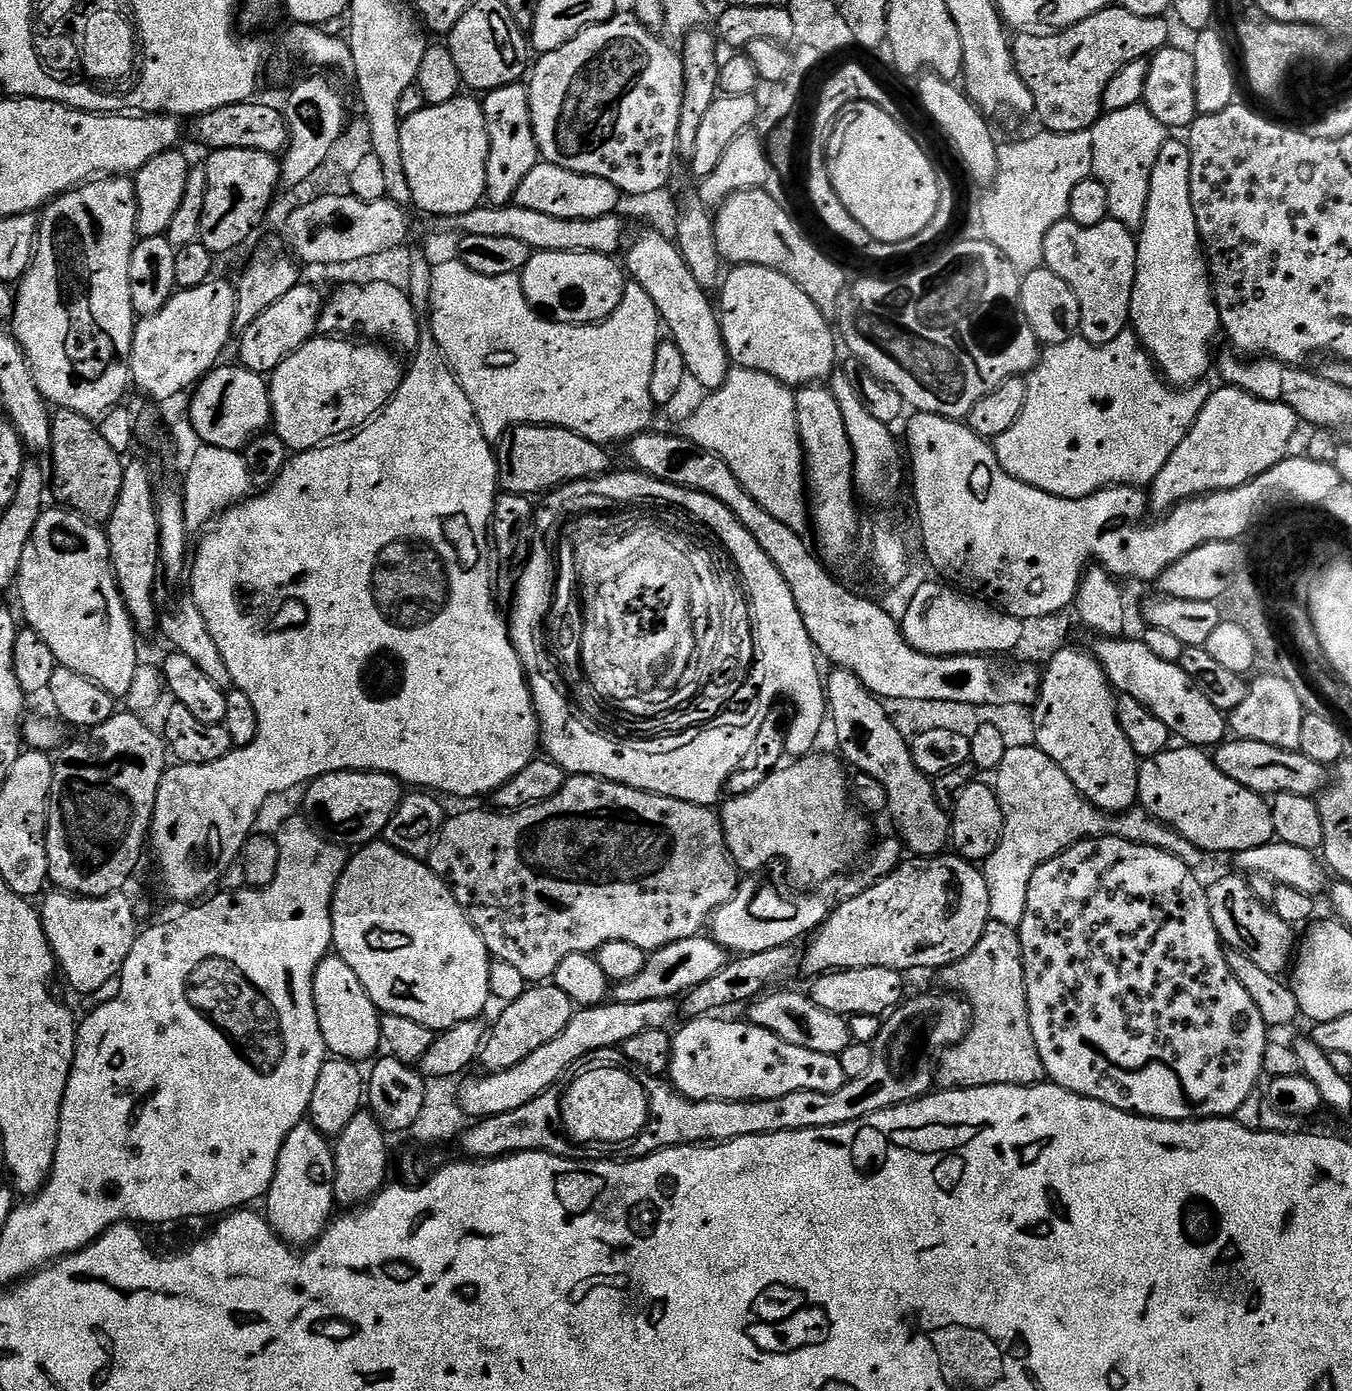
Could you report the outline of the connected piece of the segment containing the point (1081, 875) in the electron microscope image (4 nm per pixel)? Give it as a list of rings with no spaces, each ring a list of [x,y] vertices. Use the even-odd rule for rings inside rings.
[[[1093,836],[1090,840],[1080,840],[1074,846],[1064,848],[1062,854],[1050,858],[1050,862],[1042,862],[1038,870],[1030,878],[1030,886],[1026,890],[1026,914],[1019,926],[1020,945],[1022,946],[1022,962],[1024,963],[1024,977],[1026,978],[1026,1002],[1030,1014],[1030,1030],[1034,1030],[1034,1046],[1038,1046],[1038,1054],[1042,1058],[1044,1075],[1051,1083],[1059,1088],[1065,1088],[1067,1092],[1073,1092],[1079,1096],[1085,1096],[1091,1100],[1102,1102],[1106,1106],[1114,1106],[1123,1112],[1132,1112],[1136,1116],[1149,1116],[1151,1120],[1214,1120],[1217,1118],[1232,1118],[1236,1111],[1247,1102],[1256,1088],[1256,1083],[1264,1076],[1264,1055],[1266,1046],[1270,1043],[1270,1029],[1264,1023],[1262,1014],[1258,1014],[1258,1006],[1250,999],[1250,994],[1242,987],[1238,978],[1234,978],[1234,970],[1228,965],[1228,952],[1220,939],[1218,930],[1214,926],[1214,918],[1210,918],[1210,902],[1208,901],[1208,889],[1202,883],[1193,869],[1186,866],[1174,854],[1166,850],[1158,850],[1154,846],[1135,844],[1129,840],[1123,840],[1121,836]]]

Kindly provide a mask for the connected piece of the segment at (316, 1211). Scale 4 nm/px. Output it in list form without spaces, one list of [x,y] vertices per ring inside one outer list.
[[[311,1122],[294,1126],[294,1130],[290,1130],[286,1142],[282,1142],[282,1150],[278,1154],[278,1166],[274,1170],[272,1185],[266,1197],[266,1203],[268,1203],[266,1219],[272,1225],[273,1232],[285,1244],[289,1246],[311,1246],[319,1240],[323,1232],[328,1231],[328,1225],[334,1219],[332,1208],[337,1207],[334,1186],[332,1185],[335,1177],[336,1157],[329,1137],[323,1136]]]

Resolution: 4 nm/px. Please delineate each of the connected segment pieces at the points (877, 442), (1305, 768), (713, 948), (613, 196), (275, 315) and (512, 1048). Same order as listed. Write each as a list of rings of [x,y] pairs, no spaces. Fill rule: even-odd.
[[[833,371],[830,387],[842,410],[842,422],[846,422],[846,434],[852,447],[852,478],[859,499],[869,500],[872,504],[894,503],[900,496],[900,487],[906,484],[906,460],[902,455],[901,441],[900,444],[896,441],[889,425],[878,422],[878,418],[873,418],[866,406],[862,406],[844,371]]]
[[[1232,738],[1217,745],[1212,757],[1218,770],[1226,774],[1226,778],[1265,798],[1275,798],[1284,792],[1315,797],[1326,784],[1324,774],[1328,770],[1325,765],[1311,761],[1300,752],[1282,751],[1262,742]]]
[[[711,935],[682,938],[682,942],[670,942],[670,946],[662,946],[656,952],[647,953],[642,970],[638,970],[634,978],[619,981],[611,989],[610,996],[618,1004],[680,998],[693,988],[702,986],[702,982],[714,978],[714,974],[718,974],[718,970],[722,970],[729,959],[728,949],[712,939]]]
[[[541,162],[522,178],[522,186],[516,191],[515,207],[538,210],[538,214],[550,214],[550,218],[602,218],[613,215],[622,201],[621,192],[606,178],[594,178],[566,170],[557,164]]]
[[[301,282],[290,290],[290,294],[285,294],[281,300],[274,302],[266,314],[258,314],[246,330],[239,333],[238,343],[240,346],[239,363],[246,370],[270,374],[294,350],[298,350],[317,335],[316,327],[320,321],[320,309],[322,307],[322,295],[316,288],[311,288],[307,282]]]
[[[540,982],[535,986],[525,987],[522,998],[514,998],[514,1002],[503,1005],[499,1009],[500,1017],[487,1029],[484,1045],[480,1048],[478,1064],[485,1073],[510,1070],[510,1066],[518,1066],[522,1058],[530,1058],[538,1046],[546,1046],[546,1042],[554,1042],[562,1030],[570,1022],[574,1005],[558,986],[551,982]]]

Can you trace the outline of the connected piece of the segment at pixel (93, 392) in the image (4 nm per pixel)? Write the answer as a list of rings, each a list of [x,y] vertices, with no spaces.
[[[100,178],[95,182],[88,182],[81,187],[72,188],[68,192],[63,192],[56,199],[48,201],[39,213],[40,231],[36,242],[36,254],[32,257],[32,264],[28,267],[27,274],[24,275],[23,280],[19,281],[14,292],[16,311],[12,314],[10,332],[20,343],[24,357],[28,359],[36,389],[44,396],[49,405],[55,406],[57,409],[69,408],[89,418],[103,418],[109,410],[115,408],[117,404],[125,399],[124,395],[127,394],[128,388],[130,389],[132,343],[134,342],[138,319],[134,306],[130,302],[130,258],[134,254],[138,239],[136,230],[137,214],[136,186],[128,178]]]

